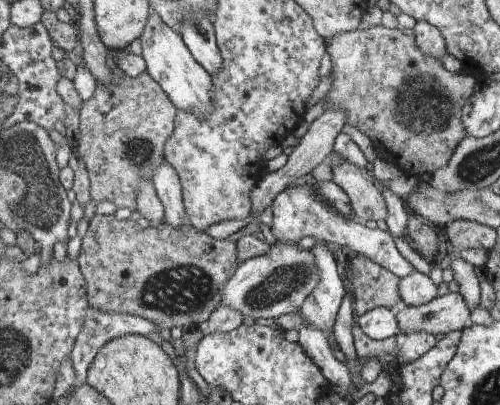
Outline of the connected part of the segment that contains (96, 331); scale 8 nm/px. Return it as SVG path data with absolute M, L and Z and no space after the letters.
M90 306L84 330L77 339L71 355L78 382L84 384L84 381L87 381L87 370L98 355L100 347L104 347L114 337L138 334L147 338L152 333L160 331L152 321L144 317L124 313L107 313Z

